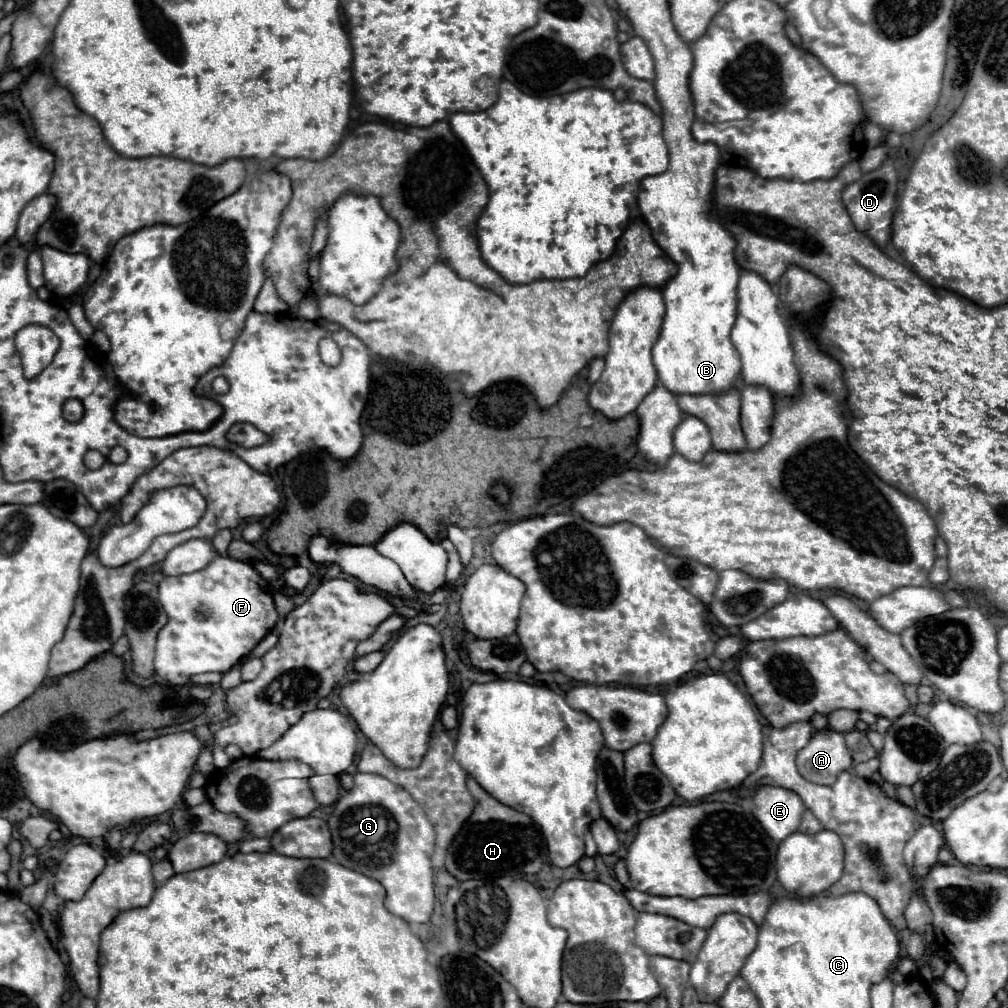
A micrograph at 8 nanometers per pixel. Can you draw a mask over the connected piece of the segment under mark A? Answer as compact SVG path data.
M832 728L814 732L810 742L796 754L798 772L814 784L834 784L840 772L852 766L844 734Z

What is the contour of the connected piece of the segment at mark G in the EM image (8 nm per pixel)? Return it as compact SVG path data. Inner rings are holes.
M354 774L354 786L352 790L348 790L342 798L338 798L338 802L334 804L334 812L332 816L328 818L328 828L332 832L332 840L334 840L334 858L338 864L350 868L350 870L356 870L356 872L362 872L374 880L378 880L384 890L386 890L386 898L384 898L384 906L386 910L390 910L392 914L404 918L406 922L428 922L430 916L432 916L432 910L434 910L434 870L432 870L432 864L430 864L430 854L428 852L434 852L434 826L430 824L428 826L428 820L426 820L426 814L422 812L422 808L418 808L418 804L414 804L414 798L400 786L392 784L390 780L382 778L382 776L374 776L374 774Z

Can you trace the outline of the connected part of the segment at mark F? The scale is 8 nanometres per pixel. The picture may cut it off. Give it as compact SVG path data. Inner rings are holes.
M216 556L206 568L182 574L166 576L160 582L160 604L168 614L166 626L158 632L154 668L160 678L172 686L190 682L190 676L204 672L228 672L240 658L248 656L256 644L276 626L278 614L273 600L273 590L248 562Z

